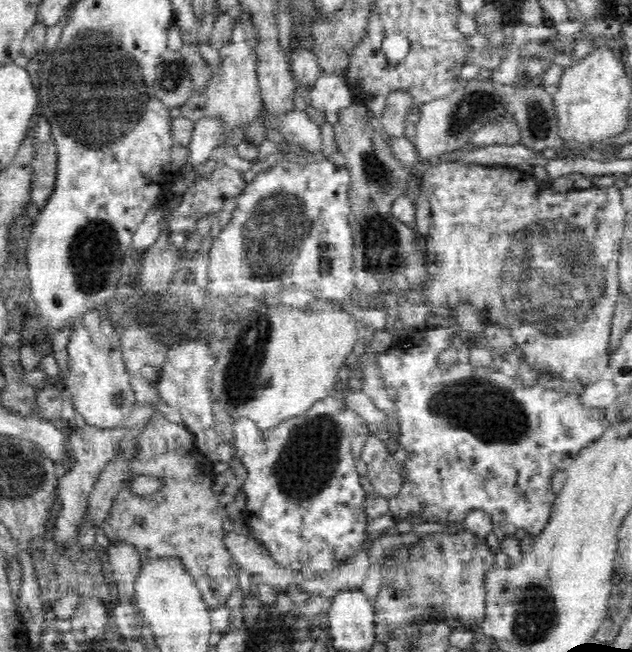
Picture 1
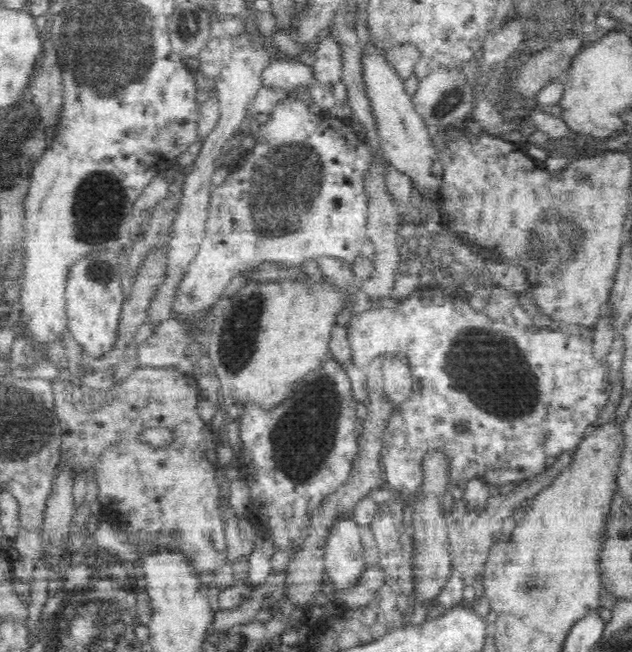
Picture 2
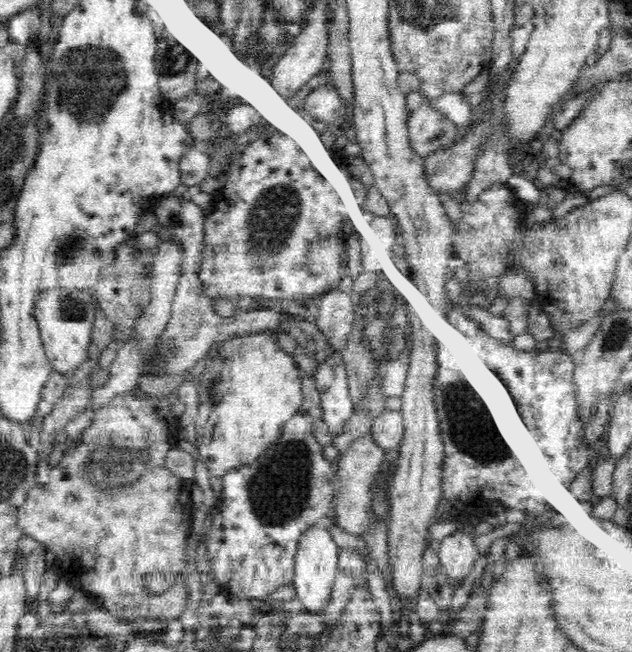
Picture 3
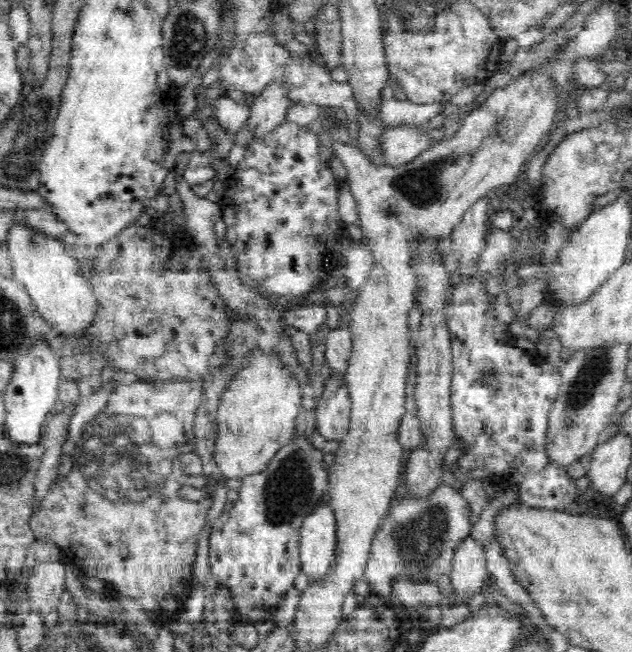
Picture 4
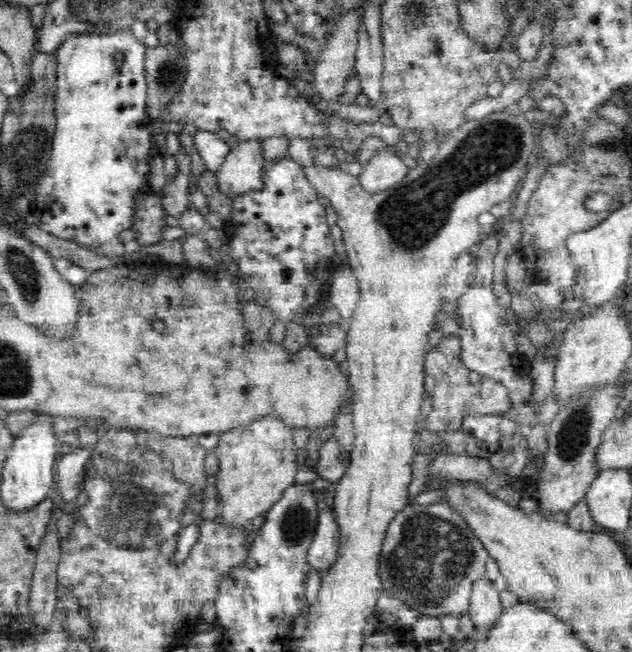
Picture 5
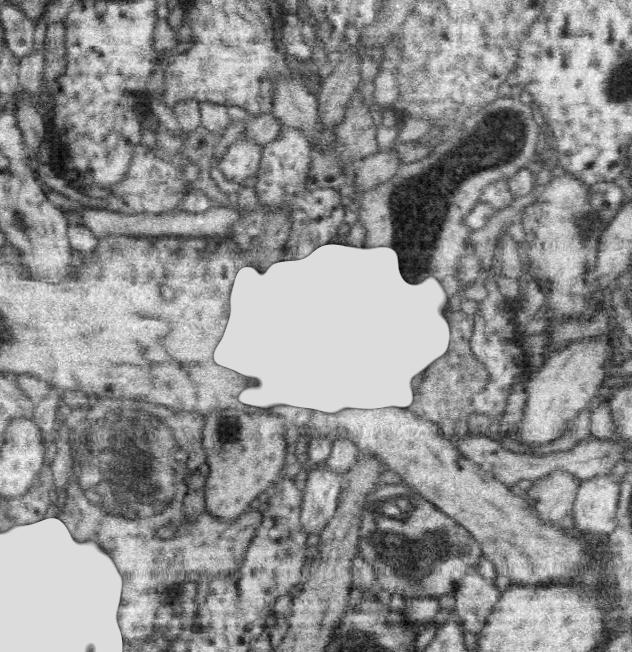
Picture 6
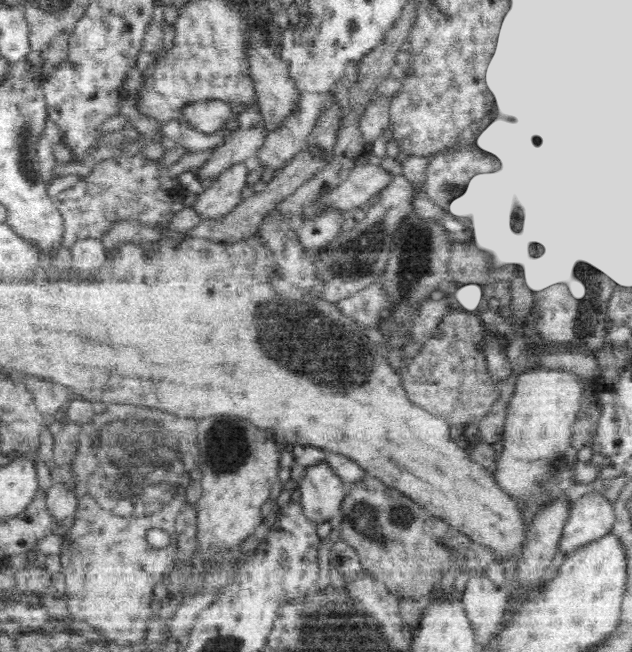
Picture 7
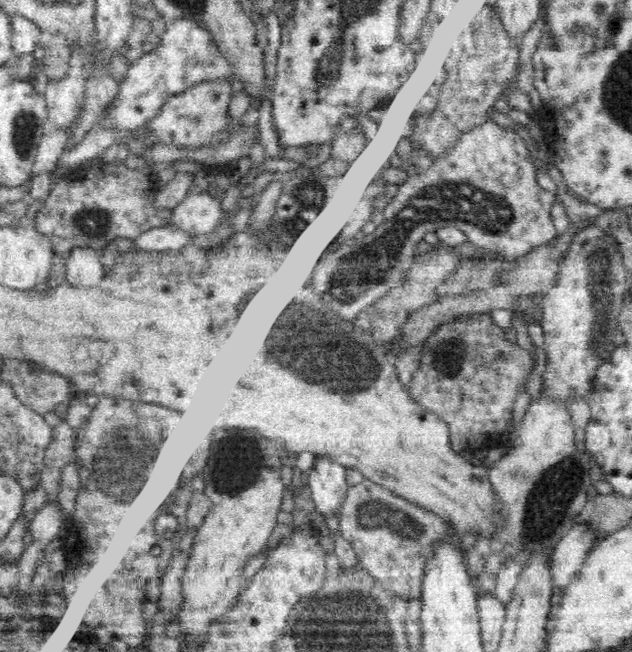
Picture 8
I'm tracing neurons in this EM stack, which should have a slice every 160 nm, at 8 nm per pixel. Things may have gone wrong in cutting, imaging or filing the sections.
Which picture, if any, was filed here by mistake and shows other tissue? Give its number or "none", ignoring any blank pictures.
none

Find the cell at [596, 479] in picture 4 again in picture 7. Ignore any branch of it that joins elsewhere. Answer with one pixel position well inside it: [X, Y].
[592, 517]

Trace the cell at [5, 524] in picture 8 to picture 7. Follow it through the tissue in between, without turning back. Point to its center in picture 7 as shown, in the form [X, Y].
[8, 492]

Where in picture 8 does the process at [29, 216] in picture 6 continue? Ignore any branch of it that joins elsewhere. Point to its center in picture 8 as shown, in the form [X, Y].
[8, 115]

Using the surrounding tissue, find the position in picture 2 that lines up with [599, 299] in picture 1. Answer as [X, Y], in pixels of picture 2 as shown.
[602, 260]

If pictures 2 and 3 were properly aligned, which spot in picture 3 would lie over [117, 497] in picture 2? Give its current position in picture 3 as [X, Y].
[84, 540]

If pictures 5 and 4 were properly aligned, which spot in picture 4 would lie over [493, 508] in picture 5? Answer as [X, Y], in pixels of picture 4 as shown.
[486, 490]

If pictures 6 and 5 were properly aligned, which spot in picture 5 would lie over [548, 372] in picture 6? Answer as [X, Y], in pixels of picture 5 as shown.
[549, 387]

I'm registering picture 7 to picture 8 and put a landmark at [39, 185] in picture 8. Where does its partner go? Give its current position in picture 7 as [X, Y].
[45, 189]

